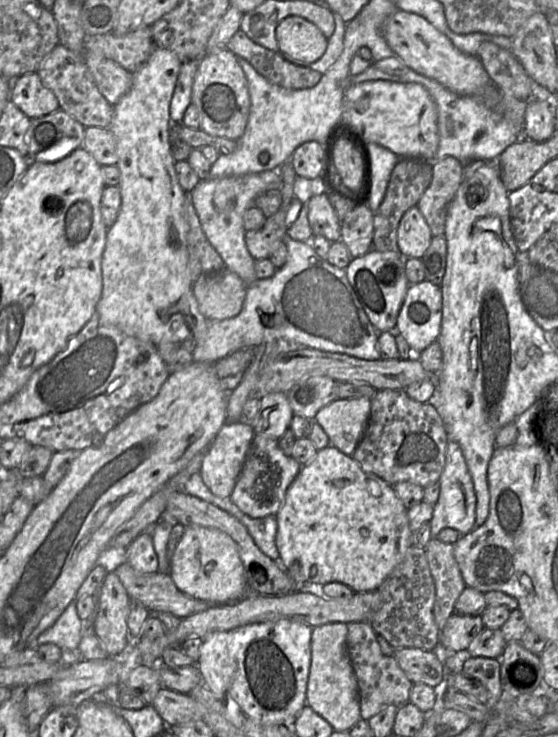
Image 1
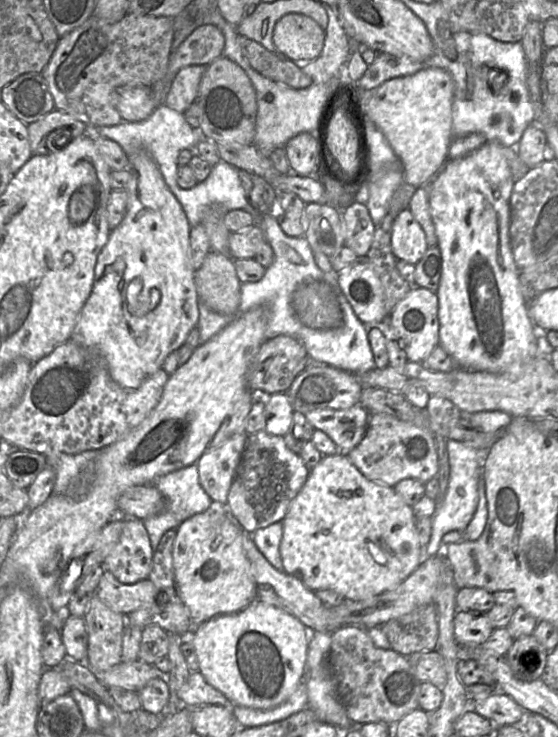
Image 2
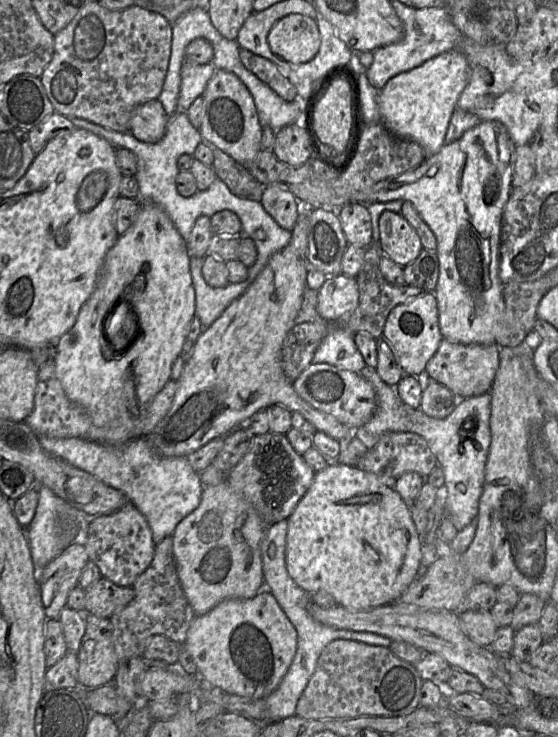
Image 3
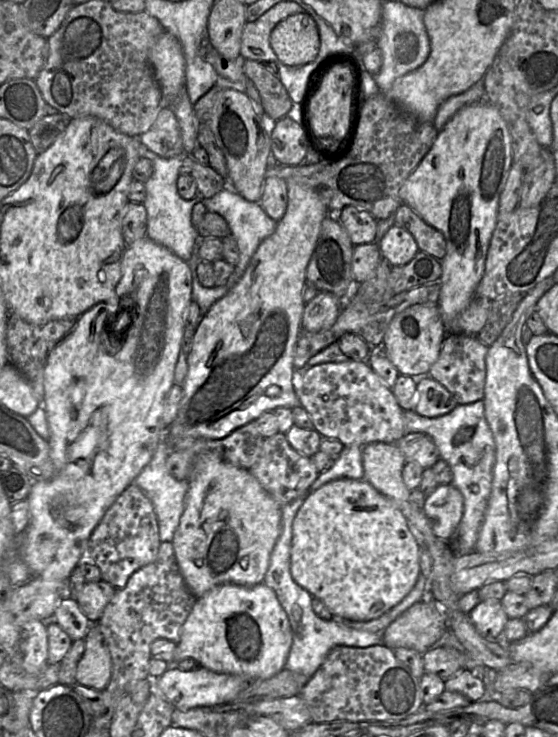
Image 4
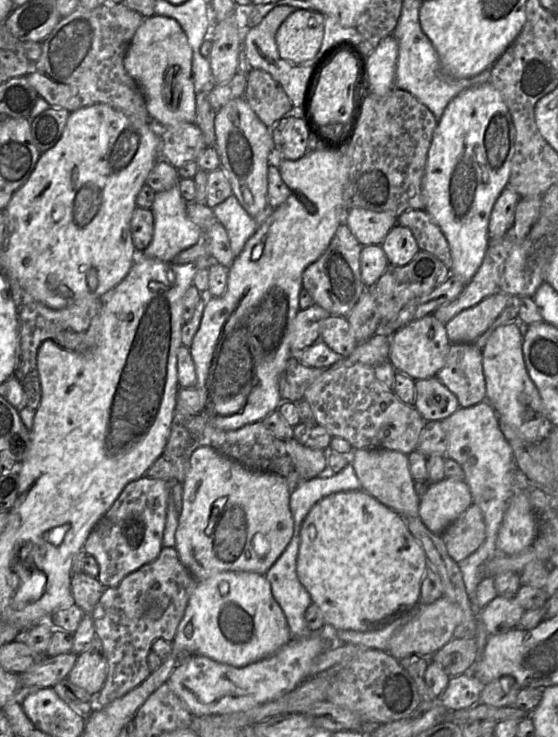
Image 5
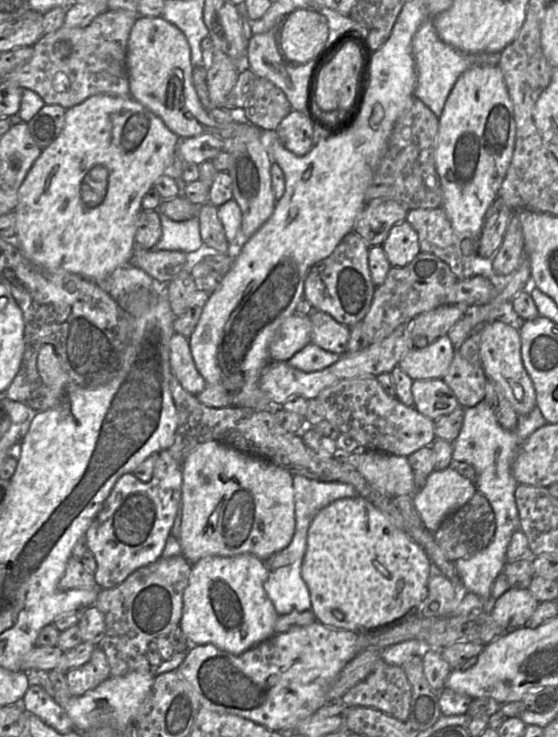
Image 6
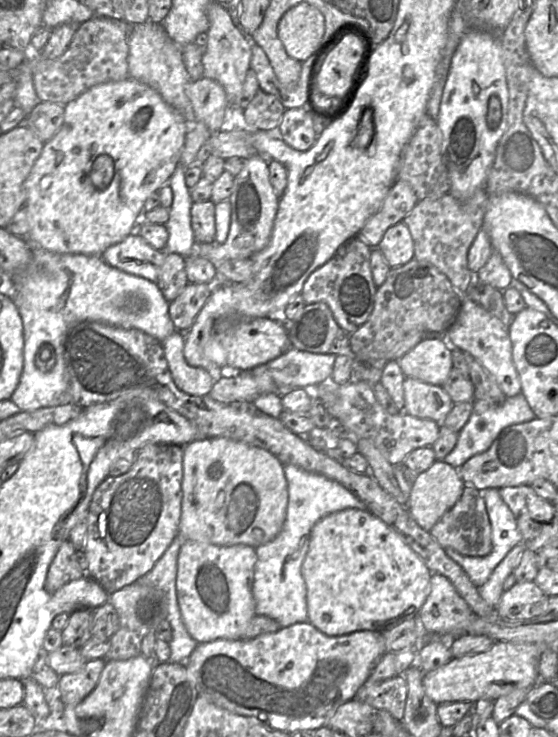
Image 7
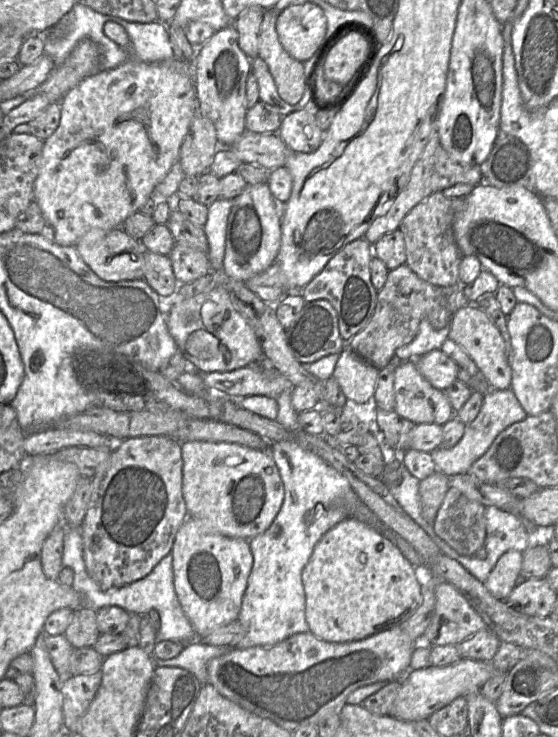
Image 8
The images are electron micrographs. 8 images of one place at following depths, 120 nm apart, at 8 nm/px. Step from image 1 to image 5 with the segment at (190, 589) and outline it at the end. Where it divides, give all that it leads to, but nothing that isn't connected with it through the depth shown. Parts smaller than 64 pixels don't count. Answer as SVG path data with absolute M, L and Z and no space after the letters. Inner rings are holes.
M200 446L191 454L183 481L182 509L175 532L175 549L182 564L197 582L224 571L245 571L264 575L285 550L293 535L289 508L290 487L286 478L255 470L221 454L210 446Z

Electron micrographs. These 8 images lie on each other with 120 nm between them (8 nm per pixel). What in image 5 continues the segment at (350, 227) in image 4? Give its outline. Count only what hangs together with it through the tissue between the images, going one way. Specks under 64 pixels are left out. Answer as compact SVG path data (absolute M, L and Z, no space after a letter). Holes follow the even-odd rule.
M354 207L348 210L345 223L362 246L381 245L397 224L397 217L388 212Z

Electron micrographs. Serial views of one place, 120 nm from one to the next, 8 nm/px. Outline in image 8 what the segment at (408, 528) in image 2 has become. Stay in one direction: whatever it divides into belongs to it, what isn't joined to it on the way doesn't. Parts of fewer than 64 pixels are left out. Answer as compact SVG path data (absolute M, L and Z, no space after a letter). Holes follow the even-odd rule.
M352 517L341 520L321 537L301 578L309 631L331 643L359 641L399 626L420 605L425 581L391 541Z

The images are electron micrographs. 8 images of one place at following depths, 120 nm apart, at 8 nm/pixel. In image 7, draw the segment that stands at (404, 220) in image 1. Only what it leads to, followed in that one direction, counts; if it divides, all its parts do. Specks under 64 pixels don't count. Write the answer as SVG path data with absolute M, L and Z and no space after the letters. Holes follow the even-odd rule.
M403 222L388 228L377 248L390 268L403 266L414 258L413 239Z

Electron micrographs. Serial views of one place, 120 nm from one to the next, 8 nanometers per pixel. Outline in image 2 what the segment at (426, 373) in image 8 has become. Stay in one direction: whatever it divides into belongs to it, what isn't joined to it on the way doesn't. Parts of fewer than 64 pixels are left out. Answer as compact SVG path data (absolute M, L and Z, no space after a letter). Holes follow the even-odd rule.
M413 286L384 321L384 335L398 340L410 362L423 362L439 344L438 296L427 288Z

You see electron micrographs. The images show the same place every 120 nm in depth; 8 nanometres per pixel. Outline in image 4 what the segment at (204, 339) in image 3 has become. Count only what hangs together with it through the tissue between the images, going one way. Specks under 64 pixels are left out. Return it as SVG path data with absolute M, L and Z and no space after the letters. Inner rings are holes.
M285 180L288 205L275 232L264 239L237 284L205 313L194 334L187 355L188 372L182 384L183 396L178 413L166 433L172 436L222 439L265 412L278 407L293 409L300 405L295 391L295 345L302 331L305 307L302 290L306 270L315 249L322 221L328 208L318 194L306 184Z

